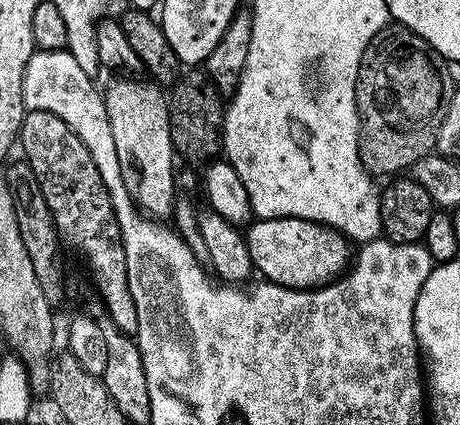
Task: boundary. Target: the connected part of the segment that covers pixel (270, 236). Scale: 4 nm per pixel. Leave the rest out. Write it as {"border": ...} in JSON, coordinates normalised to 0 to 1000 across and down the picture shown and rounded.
{"border":[[[643,511],[552,518],[530,546],[548,631],[570,654],[630,680],[685,680],[730,659],[763,614],[757,560],[735,541]]]}

